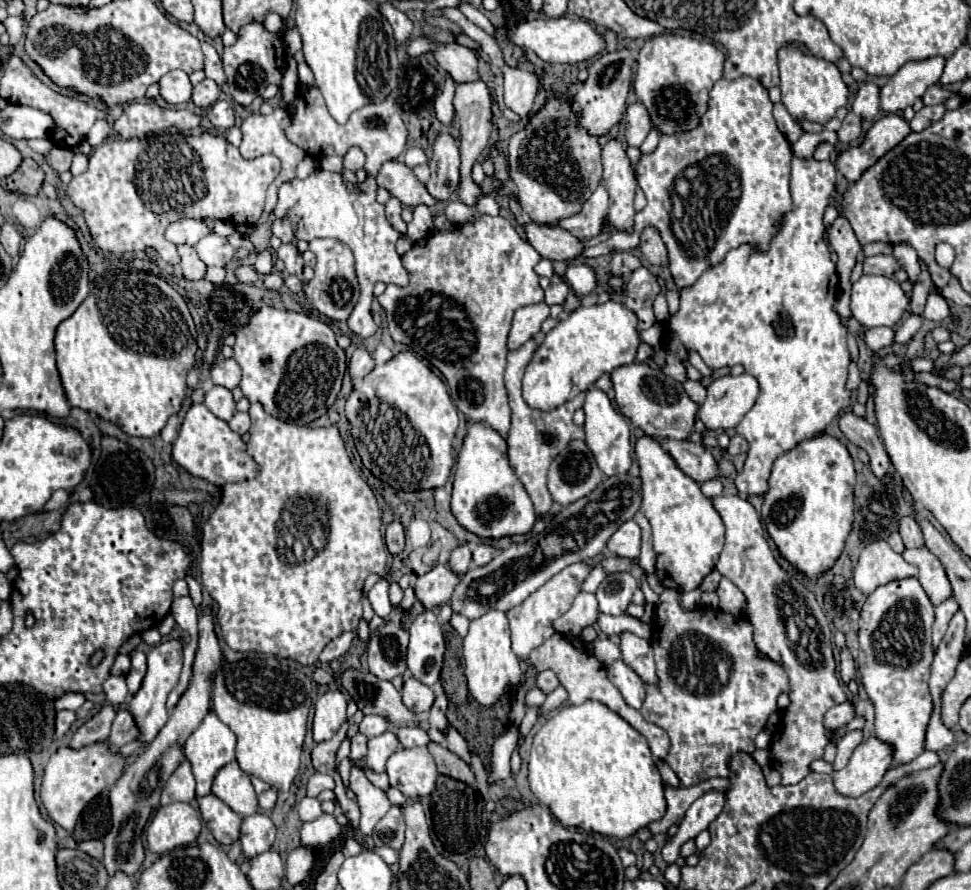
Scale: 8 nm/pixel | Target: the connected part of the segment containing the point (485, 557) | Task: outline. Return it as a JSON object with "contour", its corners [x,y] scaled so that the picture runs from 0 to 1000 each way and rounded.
{"contour":[[[492,611],[492,613],[488,616],[488,620],[486,620],[486,631],[488,631],[488,636],[498,636],[498,634],[503,634],[503,631],[507,629],[509,620],[511,620],[511,618],[509,618],[505,611]]]}

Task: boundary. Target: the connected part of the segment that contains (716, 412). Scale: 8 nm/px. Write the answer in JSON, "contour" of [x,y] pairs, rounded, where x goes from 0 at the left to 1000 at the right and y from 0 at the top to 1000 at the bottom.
{"contour":[[[772,420],[744,422],[731,429],[719,470],[729,483],[758,481],[781,447],[781,429]]]}

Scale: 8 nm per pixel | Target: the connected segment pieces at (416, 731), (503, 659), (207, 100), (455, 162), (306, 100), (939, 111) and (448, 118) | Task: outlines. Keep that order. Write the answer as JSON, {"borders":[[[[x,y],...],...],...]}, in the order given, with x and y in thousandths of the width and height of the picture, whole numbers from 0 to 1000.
{"borders":[[[[418,816],[418,818],[406,818],[406,825],[410,827],[412,836],[416,840],[426,840],[426,838],[439,838],[443,834],[439,820],[430,816]]],[[[505,685],[484,699],[484,710],[478,717],[478,757],[482,764],[482,778],[496,793],[509,793],[525,771],[529,775],[536,769],[536,744],[525,728],[525,706],[519,688]]],[[[212,88],[204,97],[200,97],[200,101],[198,101],[198,115],[204,121],[216,121],[225,112],[227,103],[229,101],[225,99],[225,94],[220,90]]],[[[451,151],[447,160],[447,175],[441,187],[445,193],[439,207],[443,220],[451,227],[461,227],[474,207],[472,160],[463,151]]],[[[327,99],[309,101],[307,110],[301,115],[305,121],[301,139],[295,144],[295,155],[309,164],[315,173],[323,178],[332,175],[354,175],[363,164],[369,164],[377,173],[377,193],[387,198],[391,187],[398,180],[410,180],[418,169],[418,142],[414,137],[413,124],[407,112],[400,108],[391,117],[379,117],[373,124],[367,124],[356,139],[348,139],[334,117],[334,110]]],[[[966,117],[966,119],[952,119],[952,121],[950,121],[947,126],[943,126],[941,133],[937,135],[937,144],[939,144],[941,148],[950,148],[952,144],[960,142],[962,137],[966,137],[966,135],[972,130],[972,126],[974,126],[974,121],[972,121],[970,117]]],[[[459,85],[459,97],[457,97],[455,106],[447,112],[449,133],[451,133],[457,142],[461,142],[461,139],[468,135],[468,119],[465,119],[468,97],[470,97],[470,92],[468,92],[468,90],[461,90],[461,85]]]]}

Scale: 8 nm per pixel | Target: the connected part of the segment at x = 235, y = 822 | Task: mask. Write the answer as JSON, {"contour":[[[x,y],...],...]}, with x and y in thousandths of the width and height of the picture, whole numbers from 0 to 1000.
{"contour":[[[220,892],[210,894],[204,901],[206,901],[208,919],[210,919],[214,933],[218,935],[218,939],[222,942],[225,948],[239,948],[239,946],[243,946],[247,942],[249,917],[245,917],[243,912],[239,912]]]}

